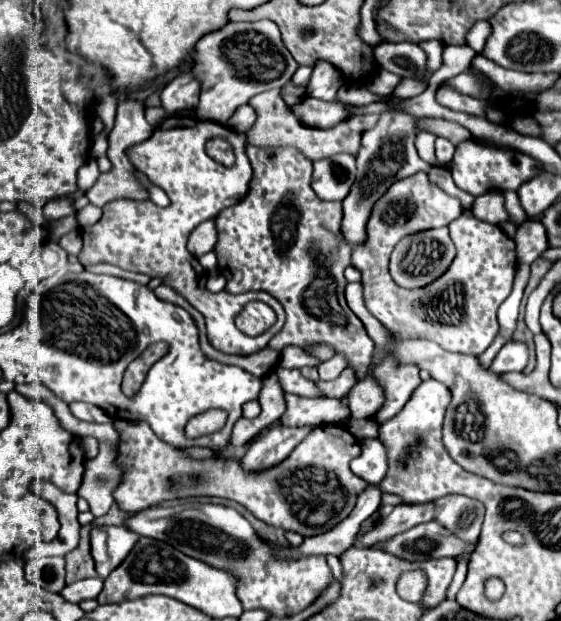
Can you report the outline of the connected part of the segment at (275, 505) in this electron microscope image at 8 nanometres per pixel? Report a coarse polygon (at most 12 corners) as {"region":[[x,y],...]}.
{"region":[[116,420],[128,514],[220,496],[310,536],[348,516],[368,486],[360,444],[316,426],[282,462],[190,460],[146,422]]}

